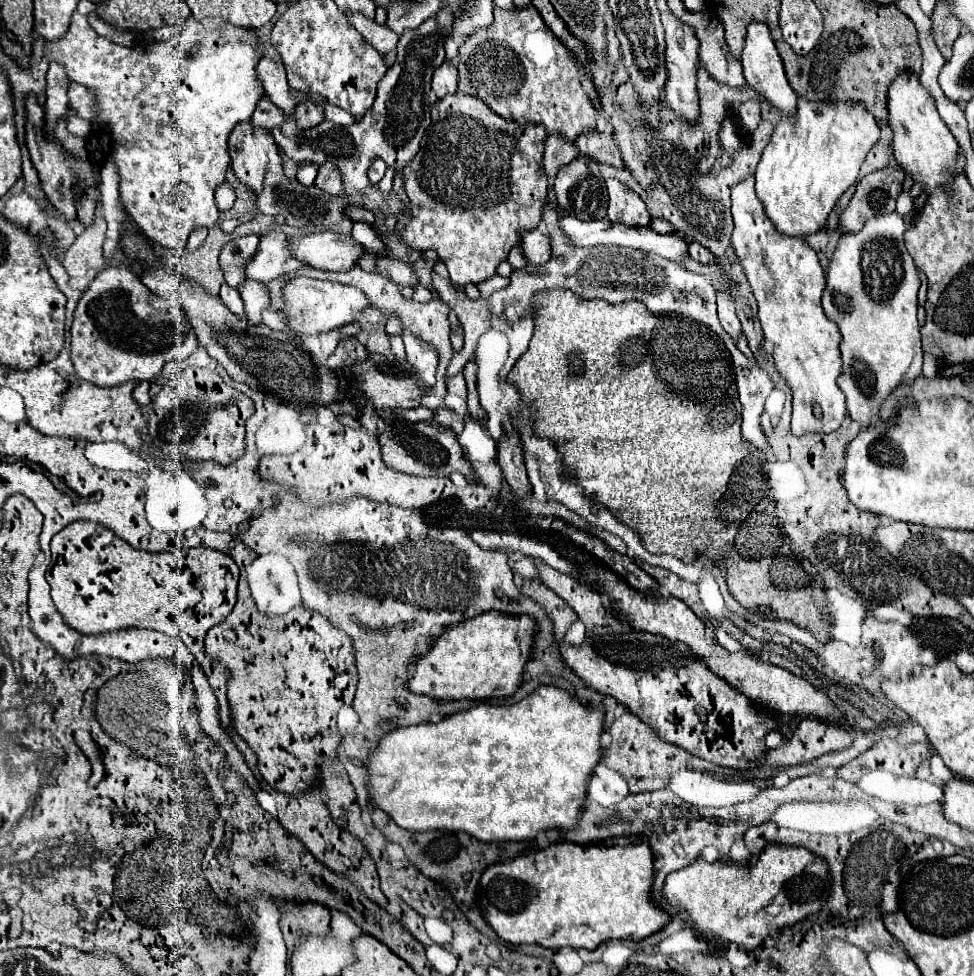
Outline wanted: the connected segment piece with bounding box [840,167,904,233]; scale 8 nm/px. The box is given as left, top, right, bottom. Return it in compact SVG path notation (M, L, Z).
M900 167L874 171L858 181L850 205L840 215L840 233L856 233L868 219L892 213L902 193L902 183L904 171Z

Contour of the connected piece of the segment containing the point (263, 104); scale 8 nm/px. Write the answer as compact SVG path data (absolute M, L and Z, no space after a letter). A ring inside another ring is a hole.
M264 97L258 101L258 105L256 105L254 113L252 113L252 119L250 119L250 123L254 127L264 127L264 129L274 129L282 121L284 121L282 109L278 109L276 105L272 105L270 99L264 99Z

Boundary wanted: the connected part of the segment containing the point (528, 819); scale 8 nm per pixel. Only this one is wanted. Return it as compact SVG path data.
M542 685L516 705L488 705L480 703L468 711L444 717L438 723L420 723L414 727L400 727L384 735L378 745L368 755L368 793L372 803L390 815L390 819L408 831L464 831L484 843L488 841L530 841L538 835L538 831L546 829L572 829L576 825L576 817L586 799L586 779L590 777L592 769L598 765L600 757L600 733L604 723L604 711L592 709L582 705L580 701L572 699L566 691L554 685Z

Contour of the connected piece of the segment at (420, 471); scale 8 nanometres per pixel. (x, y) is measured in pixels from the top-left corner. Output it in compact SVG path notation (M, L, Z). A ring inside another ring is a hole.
M388 421L380 433L382 445L382 459L388 467L412 475L450 475L454 471L462 473L464 477L472 477L474 471L468 459L462 453L462 447L456 439L456 433L450 429L434 427L428 423L408 423L408 421Z

